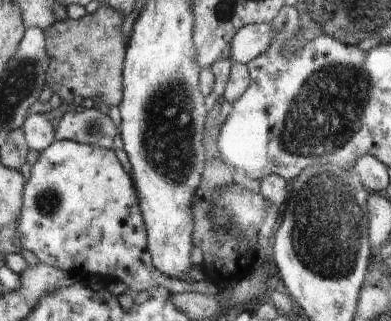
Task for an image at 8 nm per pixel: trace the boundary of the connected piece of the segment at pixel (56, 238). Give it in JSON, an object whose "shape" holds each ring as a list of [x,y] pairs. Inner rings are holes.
{"shape":[[[60,140],[53,141],[45,150],[40,152],[38,160],[31,167],[31,176],[25,182],[25,190],[23,190],[23,202],[17,219],[17,232],[22,248],[33,252],[37,256],[40,263],[51,265],[70,274],[73,279],[81,279],[87,274],[97,274],[97,276],[112,276],[117,281],[121,280],[128,289],[134,294],[141,291],[150,291],[154,288],[167,289],[169,293],[201,293],[210,298],[215,298],[215,294],[222,289],[222,283],[215,282],[215,279],[207,279],[205,281],[182,281],[161,274],[155,266],[153,266],[151,255],[148,253],[148,236],[146,233],[145,223],[140,211],[134,180],[130,172],[124,169],[115,154],[114,149],[106,149],[103,147],[88,145],[77,141]]]}

